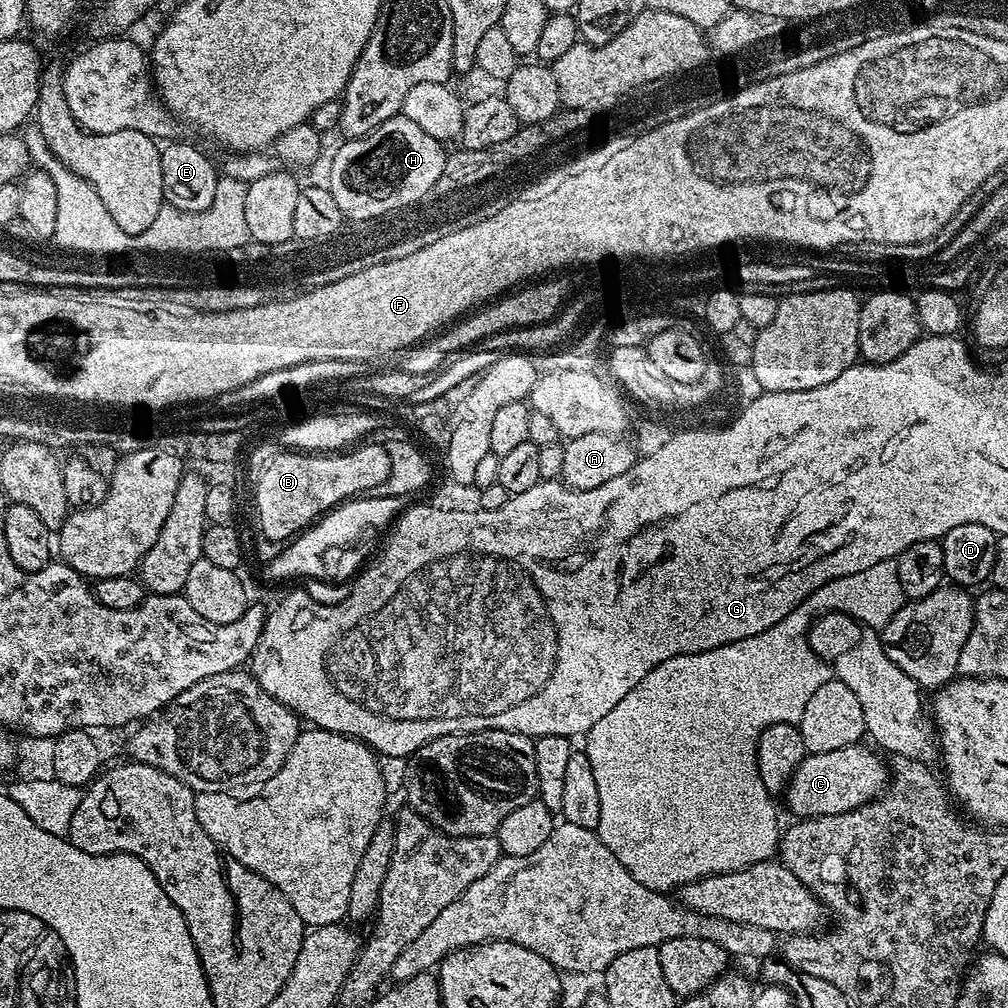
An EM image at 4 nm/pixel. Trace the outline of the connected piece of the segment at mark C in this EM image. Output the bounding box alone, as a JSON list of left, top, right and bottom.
[786,742,890,818]

